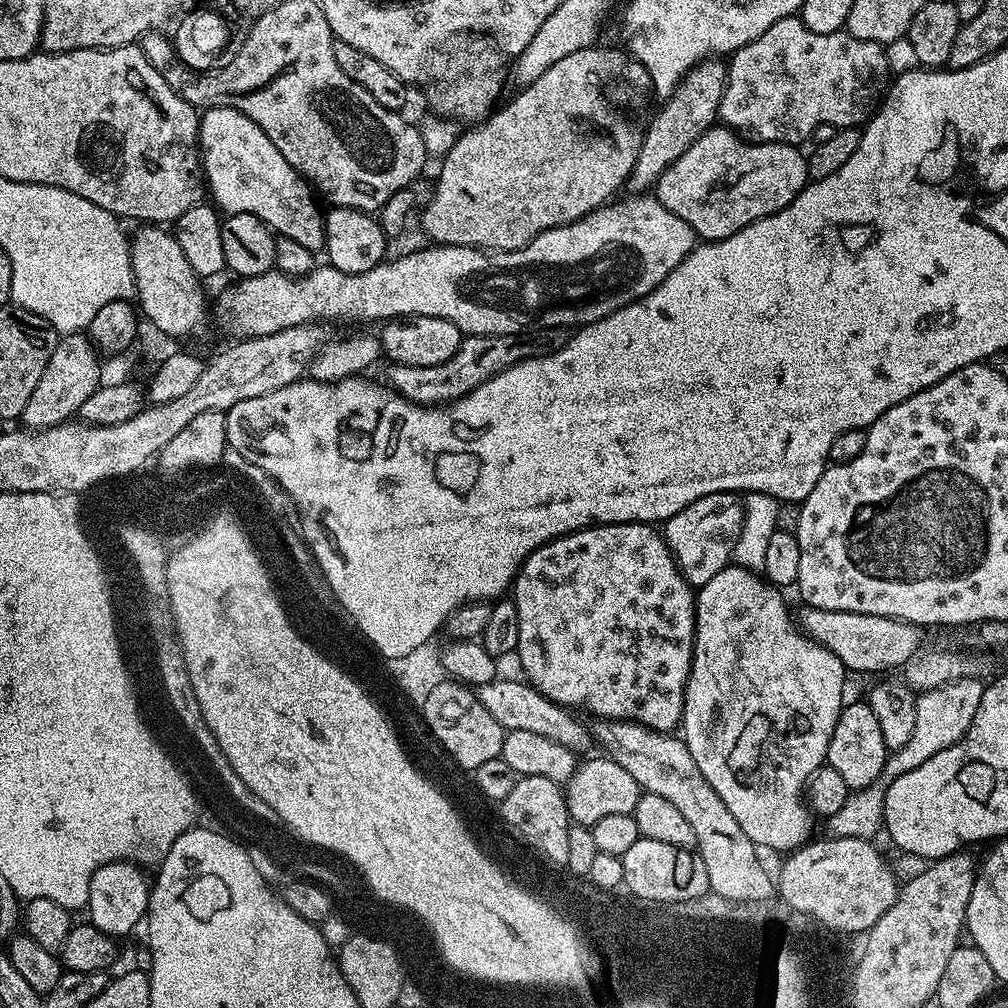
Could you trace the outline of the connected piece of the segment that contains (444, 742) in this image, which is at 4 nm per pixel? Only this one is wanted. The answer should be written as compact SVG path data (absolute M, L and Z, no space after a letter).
M445 678L426 698L422 717L433 738L456 761L457 767L474 770L482 766L482 762L499 757L506 729L495 720L469 685Z

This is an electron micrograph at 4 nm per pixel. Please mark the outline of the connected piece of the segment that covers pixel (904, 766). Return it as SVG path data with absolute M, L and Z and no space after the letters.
M969 678L956 680L943 688L934 688L929 692L921 692L916 698L916 715L914 734L901 748L895 749L884 764L883 779L885 781L898 778L926 762L926 758L934 758L942 750L954 746L968 732L968 727L974 722L974 714L978 714L978 702L982 702L986 684L983 679Z

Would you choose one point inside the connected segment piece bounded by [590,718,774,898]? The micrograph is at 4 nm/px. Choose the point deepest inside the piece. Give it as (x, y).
(660, 762)

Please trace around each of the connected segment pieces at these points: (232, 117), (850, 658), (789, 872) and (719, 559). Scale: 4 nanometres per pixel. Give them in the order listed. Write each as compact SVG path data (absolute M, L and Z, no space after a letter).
M234 108L207 109L200 118L198 151L211 203L221 213L254 214L273 233L294 238L313 254L323 249L325 213L316 205L313 189L246 114Z
M801 607L798 623L800 630L805 632L812 640L817 640L822 646L826 646L826 650L832 653L844 663L845 669L849 673L852 672L880 672L876 674L884 674L887 668L903 669L904 663L910 658L914 658L914 654L920 651L922 641L920 641L921 625L911 624L905 620L895 620L894 618L886 618L885 616L875 616L874 614L854 614L853 612L839 612L838 610L822 610L821 608Z
M840 836L837 840L813 839L811 842L789 851L783 857L784 865L778 876L778 896L794 910L802 914L812 915L814 919L822 919L831 924L836 934L842 932L867 933L868 929L894 906L898 883L892 868L880 857L880 852L868 840L859 840L856 836Z
M719 492L698 498L686 506L685 510L680 510L665 521L662 532L668 548L692 587L705 585L719 570L731 563L733 548L737 544L743 521L743 503L733 492Z

